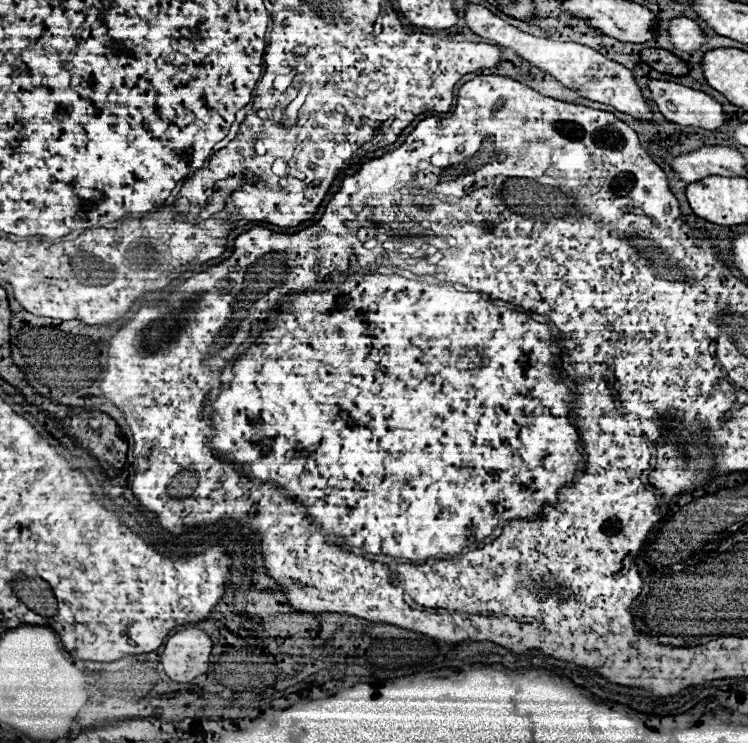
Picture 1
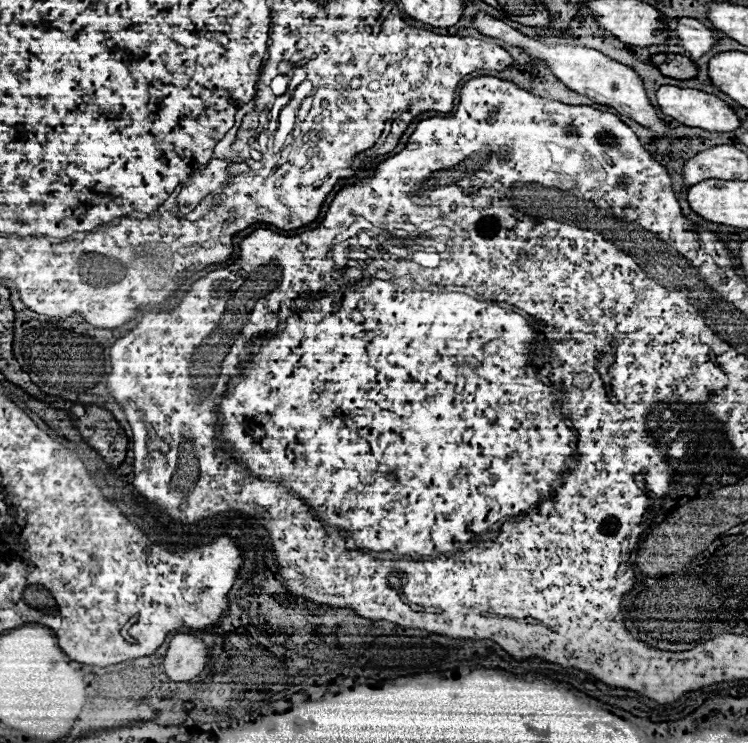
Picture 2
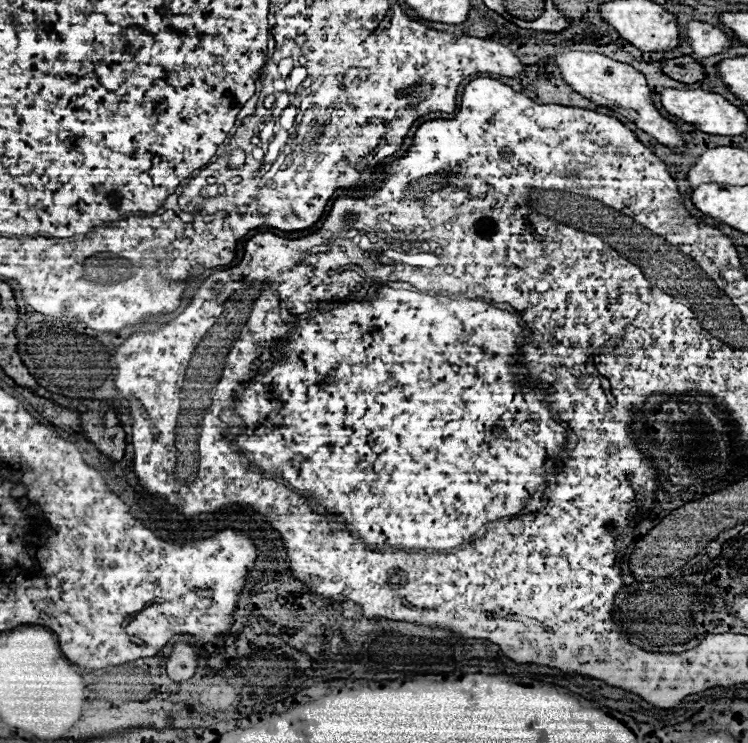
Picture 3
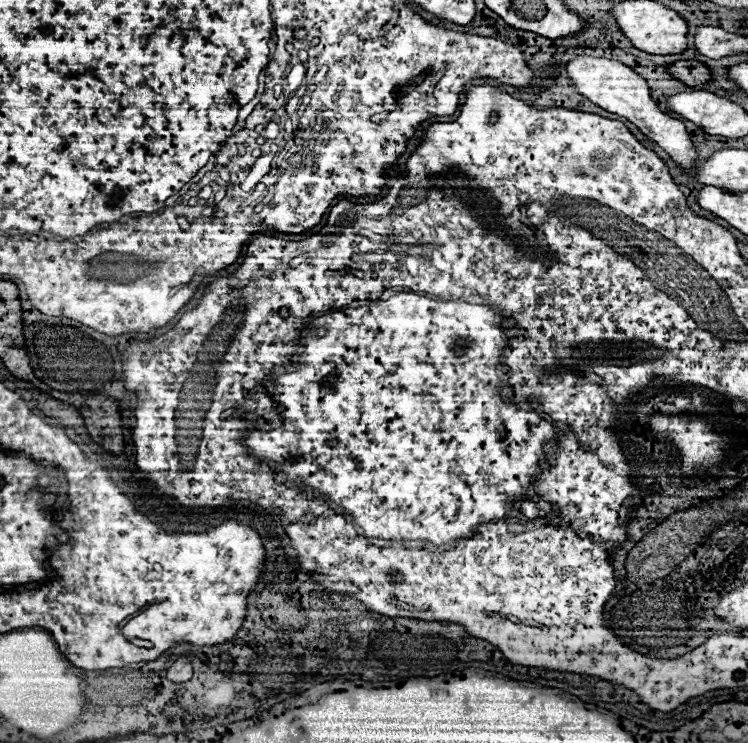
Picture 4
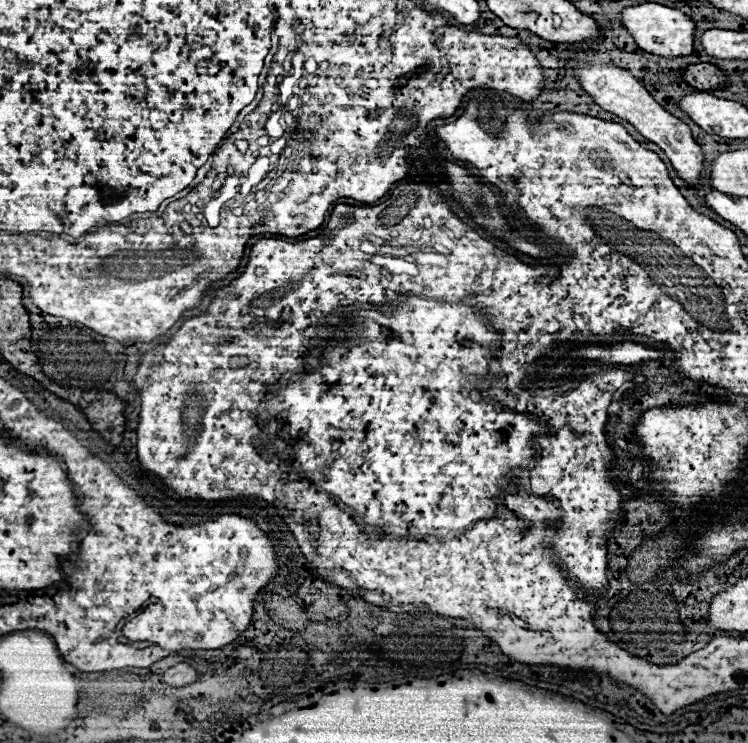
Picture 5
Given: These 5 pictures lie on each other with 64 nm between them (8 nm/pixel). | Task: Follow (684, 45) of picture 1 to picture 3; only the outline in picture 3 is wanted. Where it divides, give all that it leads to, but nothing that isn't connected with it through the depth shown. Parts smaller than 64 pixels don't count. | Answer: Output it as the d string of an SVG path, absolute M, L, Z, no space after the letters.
M690 22L684 26L684 32L694 48L694 58L708 58L726 52L732 46L732 40L726 32L704 22Z

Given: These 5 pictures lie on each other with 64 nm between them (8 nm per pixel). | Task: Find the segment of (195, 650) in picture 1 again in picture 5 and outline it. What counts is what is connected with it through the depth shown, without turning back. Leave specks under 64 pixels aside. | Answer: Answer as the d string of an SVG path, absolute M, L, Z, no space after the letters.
M182 662L182 664L176 664L176 666L168 668L168 670L162 674L162 680L164 680L168 686L172 686L172 688L180 688L180 686L188 686L188 684L196 682L198 676L200 676L200 674L198 674L190 664Z

